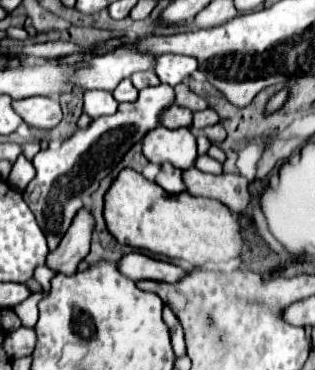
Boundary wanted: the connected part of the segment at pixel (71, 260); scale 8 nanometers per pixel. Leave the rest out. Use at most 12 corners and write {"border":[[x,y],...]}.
{"border":[[75,214],[61,246],[49,252],[47,266],[73,274],[89,254],[93,214]]}

